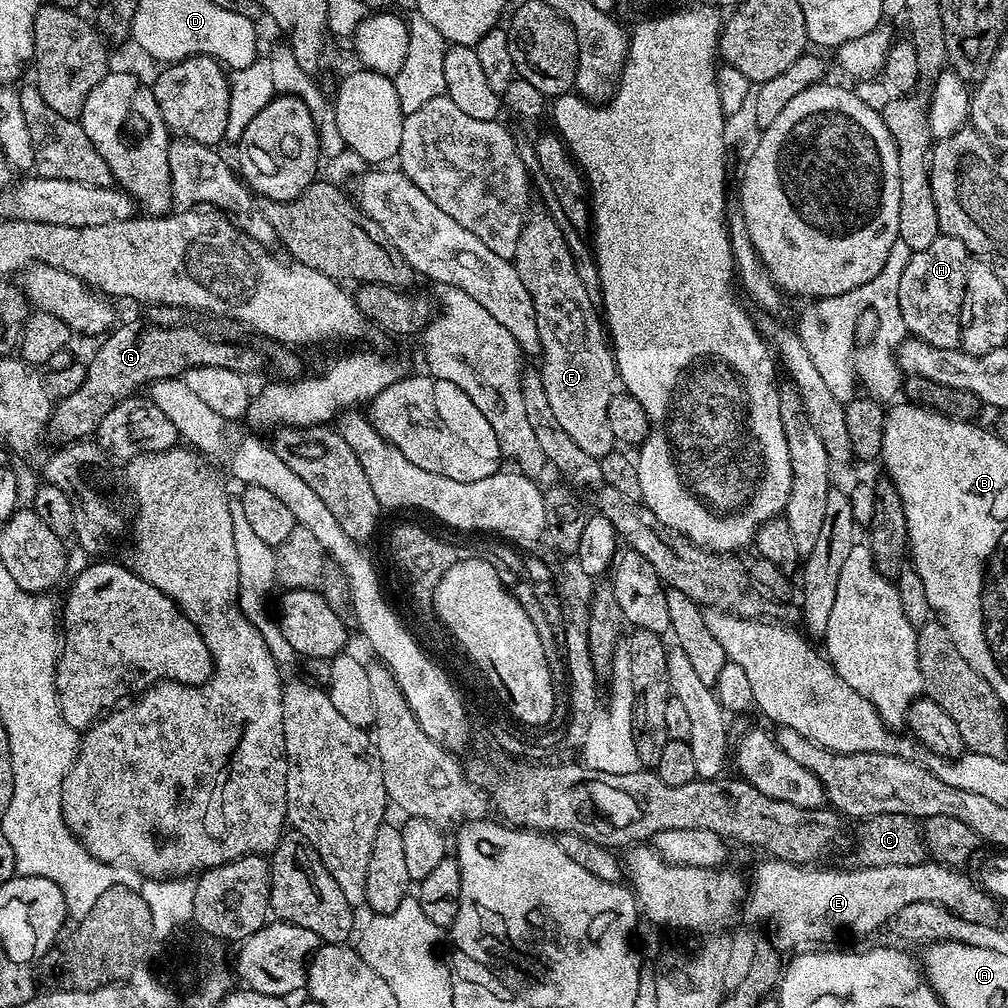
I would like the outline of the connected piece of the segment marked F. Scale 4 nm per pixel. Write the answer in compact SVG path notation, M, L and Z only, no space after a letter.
M532 214L525 220L514 263L536 311L536 329L544 360L538 371L555 425L583 453L599 460L615 449L609 406L610 400L623 391L601 313L590 302L562 230L549 215Z

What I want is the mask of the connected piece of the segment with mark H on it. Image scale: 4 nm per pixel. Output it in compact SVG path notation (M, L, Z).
M943 234L934 238L926 250L913 252L898 282L898 306L907 331L915 339L939 348L960 347L960 311L969 263L967 246Z

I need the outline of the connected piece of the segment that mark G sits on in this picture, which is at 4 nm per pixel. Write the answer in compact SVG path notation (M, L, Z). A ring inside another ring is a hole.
M132 320L129 324L121 323L112 329L99 341L100 344L93 354L92 360L87 361L88 373L86 382L82 382L81 388L74 390L65 400L56 400L52 409L52 417L48 420L47 435L53 436L56 442L75 442L91 437L99 428L102 418L114 410L118 402L128 399L129 396L137 393L140 386L149 385L154 380L170 380L183 377L190 368L225 368L234 370L239 376L251 377L251 372L256 372L264 364L264 356L256 348L248 344L231 344L228 340L215 340L207 336L200 328L192 324L176 324L173 328L167 328L164 324L143 324L140 320Z

